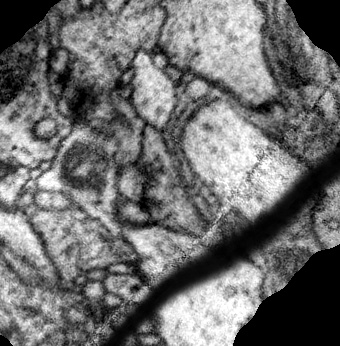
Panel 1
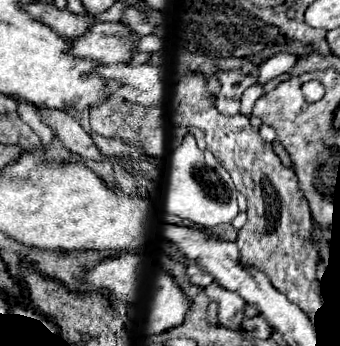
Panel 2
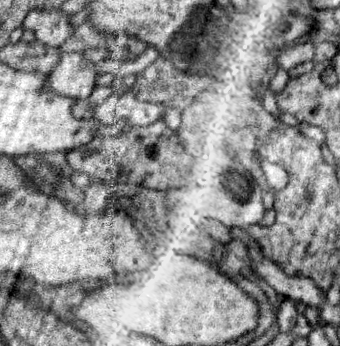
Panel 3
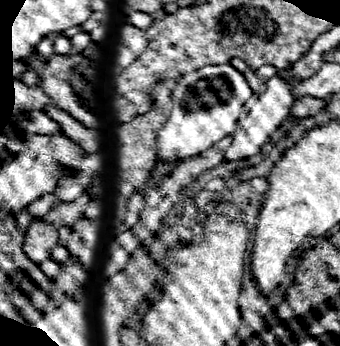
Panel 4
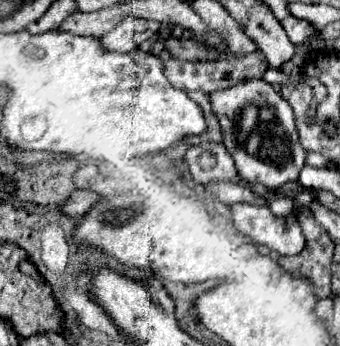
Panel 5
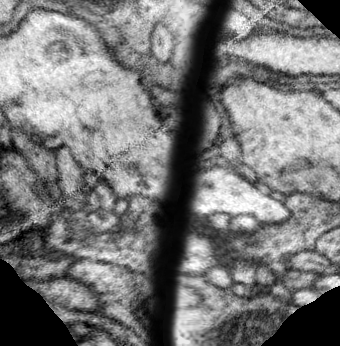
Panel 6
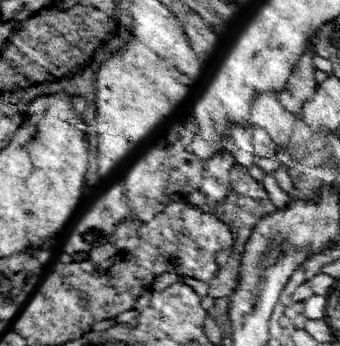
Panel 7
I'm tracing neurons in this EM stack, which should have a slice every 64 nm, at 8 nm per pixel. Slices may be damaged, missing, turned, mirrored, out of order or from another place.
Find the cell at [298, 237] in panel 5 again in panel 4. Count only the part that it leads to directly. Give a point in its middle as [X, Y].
[210, 100]

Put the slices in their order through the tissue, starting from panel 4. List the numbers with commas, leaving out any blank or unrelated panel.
4, 2, 3, 7, 1, 6, 5

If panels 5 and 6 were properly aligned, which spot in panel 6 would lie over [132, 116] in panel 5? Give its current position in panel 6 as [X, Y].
[136, 145]

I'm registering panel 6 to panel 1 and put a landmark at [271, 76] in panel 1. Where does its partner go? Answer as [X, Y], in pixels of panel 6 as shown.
[251, 76]

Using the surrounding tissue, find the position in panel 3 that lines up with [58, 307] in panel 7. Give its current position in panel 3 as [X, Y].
[319, 219]

